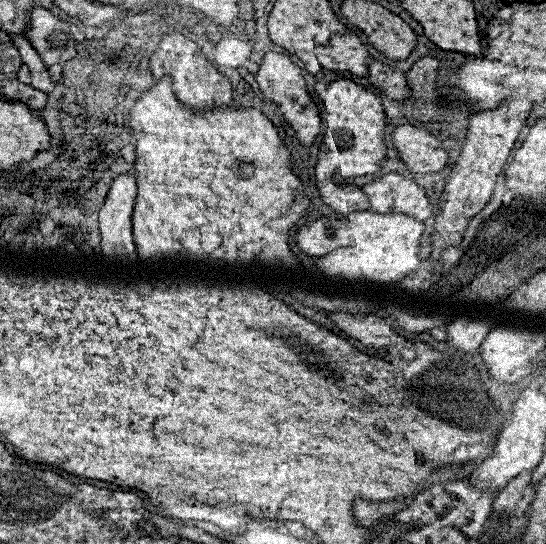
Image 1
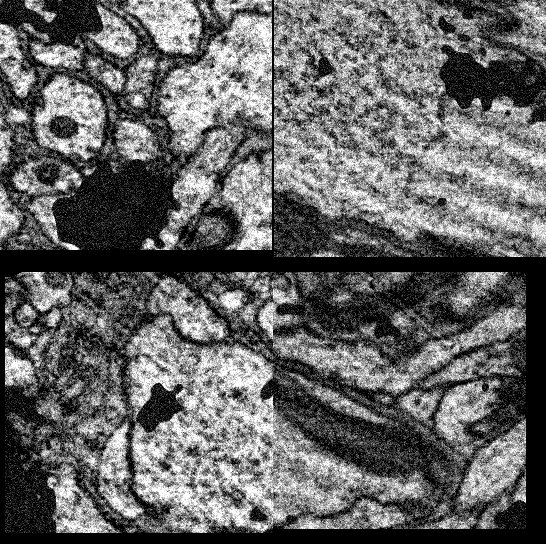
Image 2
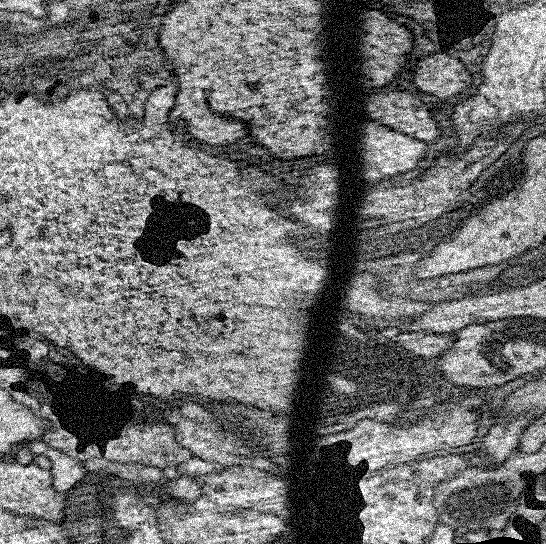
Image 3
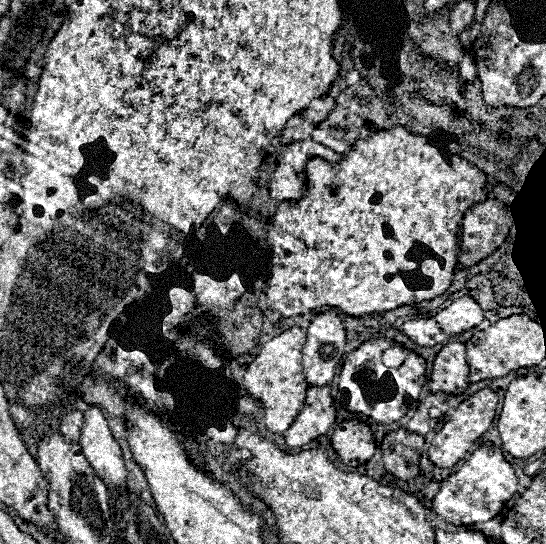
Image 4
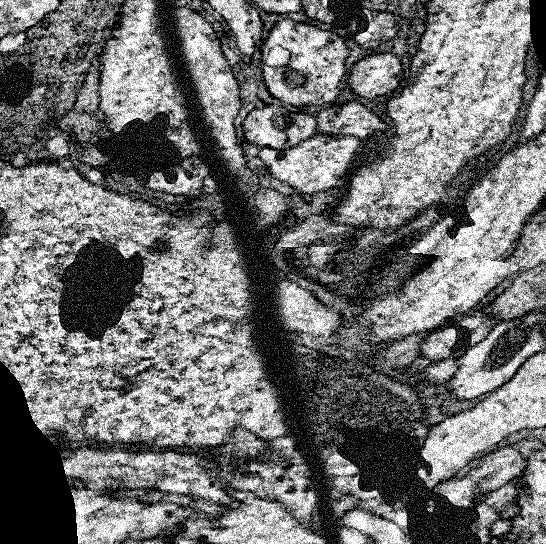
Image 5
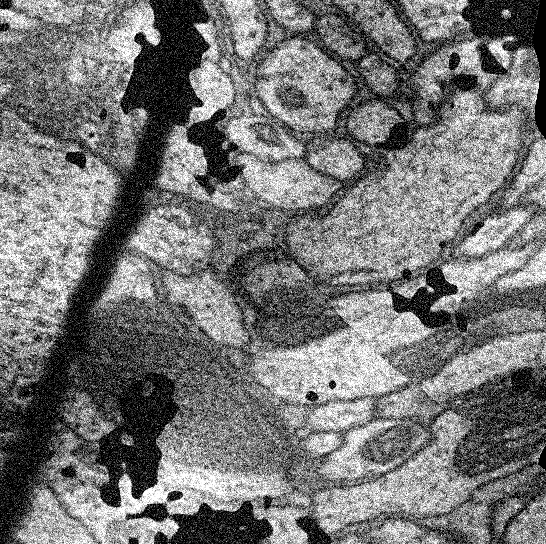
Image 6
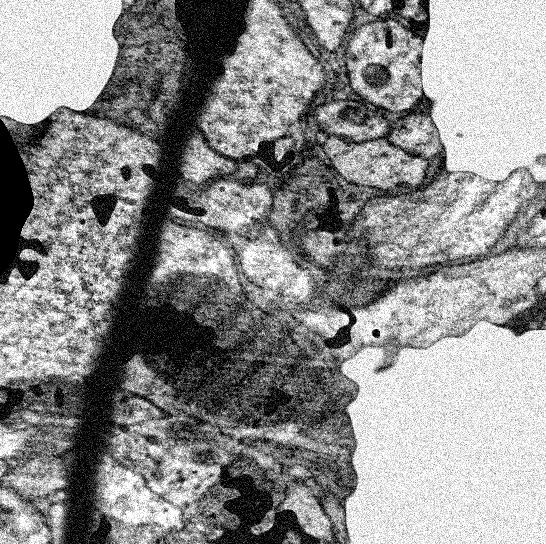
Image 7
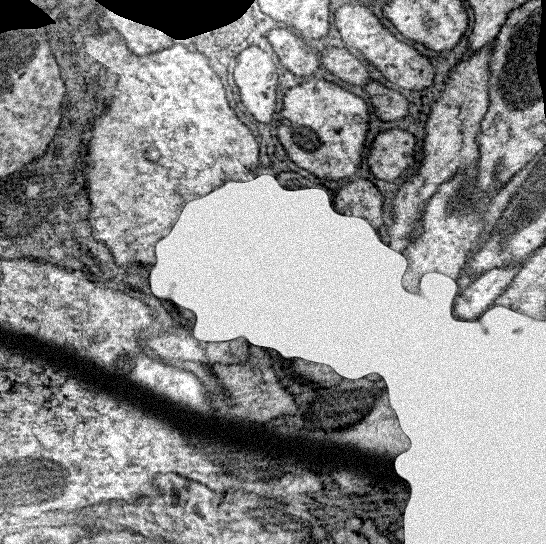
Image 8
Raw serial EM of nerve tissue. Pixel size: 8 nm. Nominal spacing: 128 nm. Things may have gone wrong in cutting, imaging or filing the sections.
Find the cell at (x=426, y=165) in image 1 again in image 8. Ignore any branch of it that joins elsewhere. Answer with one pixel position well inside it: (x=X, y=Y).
(x=393, y=153)

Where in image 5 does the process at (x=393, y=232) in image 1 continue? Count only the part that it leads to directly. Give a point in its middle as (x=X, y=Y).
(x=318, y=165)

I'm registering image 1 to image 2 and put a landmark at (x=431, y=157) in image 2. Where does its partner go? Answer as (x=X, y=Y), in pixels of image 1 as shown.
(x=177, y=410)

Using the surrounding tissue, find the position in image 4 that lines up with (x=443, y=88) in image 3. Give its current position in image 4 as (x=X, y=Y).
(x=335, y=451)

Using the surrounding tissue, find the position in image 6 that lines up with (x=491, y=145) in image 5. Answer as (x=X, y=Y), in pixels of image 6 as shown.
(x=458, y=229)

